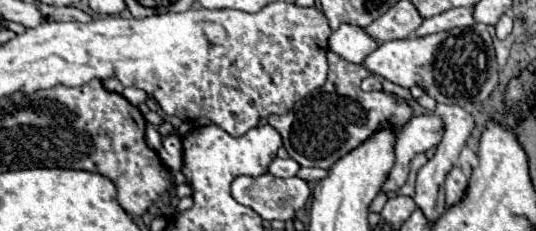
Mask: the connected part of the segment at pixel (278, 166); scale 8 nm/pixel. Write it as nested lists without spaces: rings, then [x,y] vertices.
[[[275,157],[269,165],[269,173],[275,177],[293,177],[299,171],[299,163],[293,159],[279,159]]]

